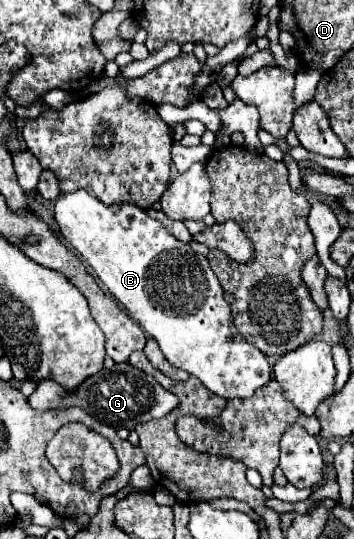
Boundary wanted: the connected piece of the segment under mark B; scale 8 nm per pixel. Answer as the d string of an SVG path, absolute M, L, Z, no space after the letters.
M76 191L62 195L54 205L54 219L62 237L88 261L98 279L110 289L110 293L126 307L130 317L156 339L170 365L188 371L204 381L204 385L224 399L246 399L256 389L270 381L270 365L266 355L240 337L232 323L230 303L224 299L224 289L208 265L208 259L194 253L188 243L178 241L164 229L162 223L148 217L146 209L138 205L104 205L88 191Z

